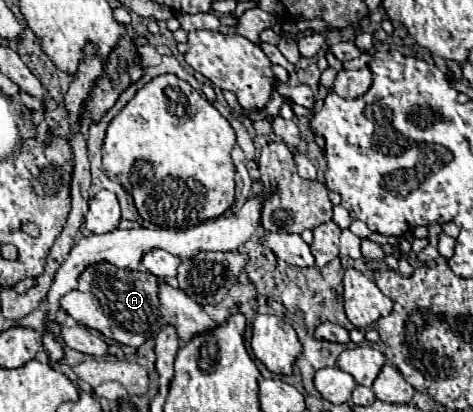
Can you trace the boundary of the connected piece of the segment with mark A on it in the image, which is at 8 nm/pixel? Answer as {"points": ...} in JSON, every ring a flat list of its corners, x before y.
{"points":[[108,262,88,266,80,276,78,290,68,292,60,300,60,306,86,328,94,328,106,338,112,338,126,346,140,346,146,340,154,338,156,330,162,324,158,278,148,272,122,270]]}

